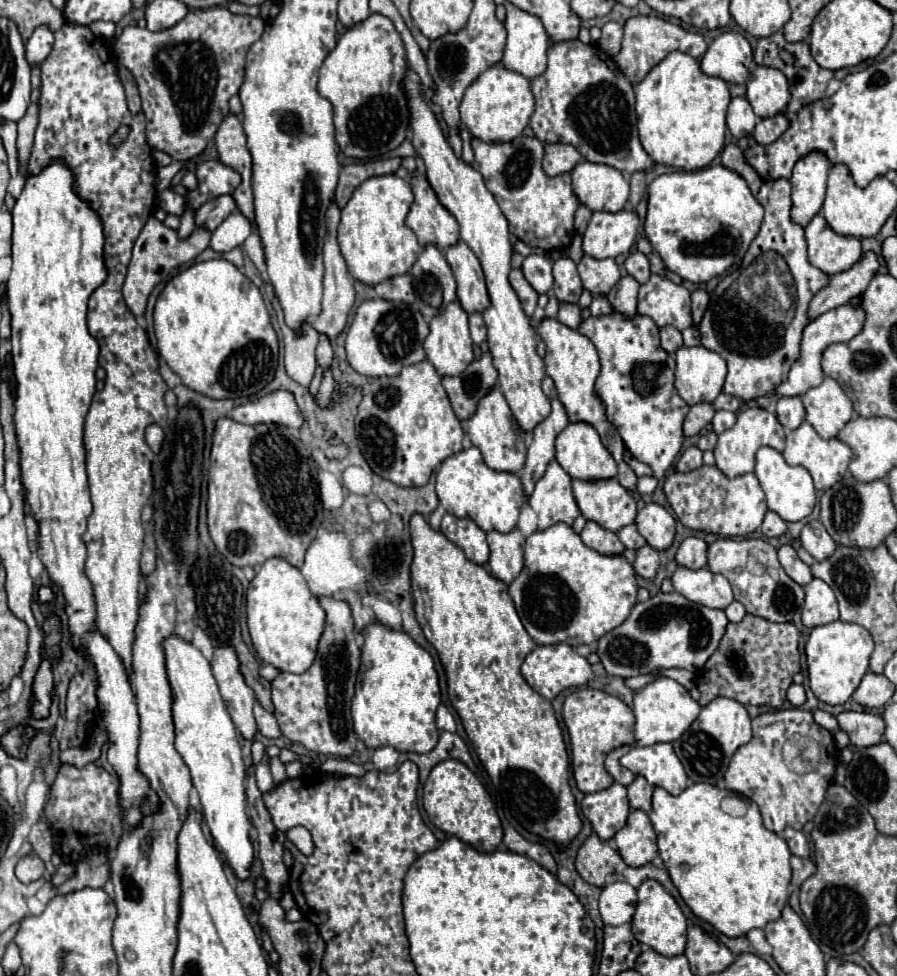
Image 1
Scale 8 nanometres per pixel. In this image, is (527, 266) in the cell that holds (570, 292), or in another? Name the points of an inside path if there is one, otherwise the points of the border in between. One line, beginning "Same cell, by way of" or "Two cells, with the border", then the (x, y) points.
Two cells, with the border (552, 293), (554, 282), (554, 278), (552, 275), (552, 267), (554, 261), (556, 261), (556, 259), (559, 259), (560, 257), (568, 256)

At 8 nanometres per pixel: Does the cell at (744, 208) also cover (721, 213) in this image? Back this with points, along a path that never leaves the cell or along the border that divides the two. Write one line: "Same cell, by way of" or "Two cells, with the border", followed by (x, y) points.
Same cell, by way of (733, 210)

